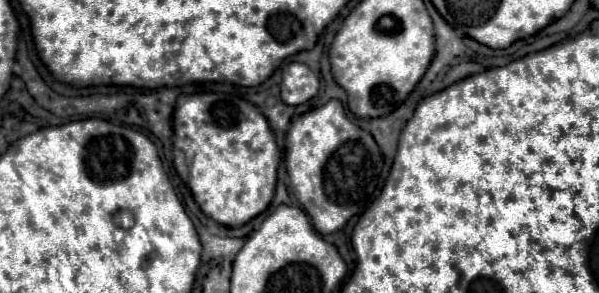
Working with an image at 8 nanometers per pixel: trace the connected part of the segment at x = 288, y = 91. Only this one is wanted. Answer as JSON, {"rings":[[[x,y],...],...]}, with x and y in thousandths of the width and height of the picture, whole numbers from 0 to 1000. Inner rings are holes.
{"rings":[[[486,212],[472,239],[472,287],[469,287],[469,334],[482,362],[496,362],[523,334],[533,307],[533,266],[519,246],[513,218]]]}

